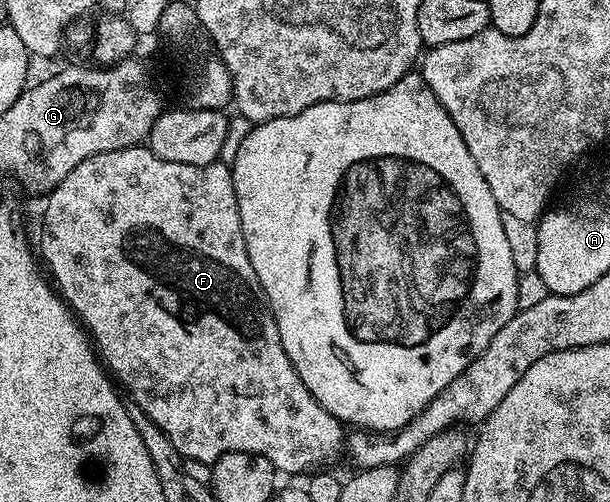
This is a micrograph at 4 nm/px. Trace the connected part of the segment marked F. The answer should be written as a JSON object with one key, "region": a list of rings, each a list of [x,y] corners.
{"region":[[[135,146],[133,148],[125,148],[124,150],[112,150],[111,152],[101,152],[92,158],[88,158],[84,162],[80,162],[80,166],[76,166],[76,170],[72,170],[72,174],[68,174],[68,178],[64,178],[64,182],[60,182],[45,197],[46,209],[42,212],[42,256],[46,259],[45,267],[50,267],[49,275],[54,275],[53,283],[56,285],[57,291],[63,300],[66,301],[71,312],[78,317],[83,328],[92,337],[92,343],[105,367],[112,373],[113,379],[124,389],[125,395],[136,402],[136,406],[140,406],[140,410],[144,410],[144,414],[148,414],[148,418],[152,418],[152,422],[156,422],[156,426],[160,426],[160,430],[164,430],[164,434],[168,434],[168,438],[172,442],[172,446],[176,446],[176,450],[180,450],[180,454],[185,456],[187,461],[195,460],[201,464],[214,465],[220,457],[229,452],[247,452],[248,454],[260,454],[264,458],[268,458],[268,462],[272,462],[272,466],[279,473],[282,472],[306,472],[317,469],[325,460],[334,460],[344,448],[344,425],[342,421],[337,420],[332,414],[328,414],[328,410],[324,410],[324,406],[320,406],[320,402],[316,402],[316,398],[312,398],[312,394],[308,390],[308,386],[304,386],[304,382],[300,378],[300,374],[296,374],[296,370],[292,366],[292,362],[288,358],[288,354],[284,350],[284,342],[280,342],[280,330],[276,326],[276,318],[270,309],[270,303],[266,300],[264,290],[260,286],[260,278],[256,278],[256,270],[252,270],[252,262],[248,258],[248,250],[244,242],[244,230],[240,222],[240,206],[236,198],[236,190],[234,189],[234,174],[231,165],[221,162],[213,164],[205,164],[204,166],[184,166],[184,162],[164,162],[164,158],[160,158],[150,149],[149,146]]]}

